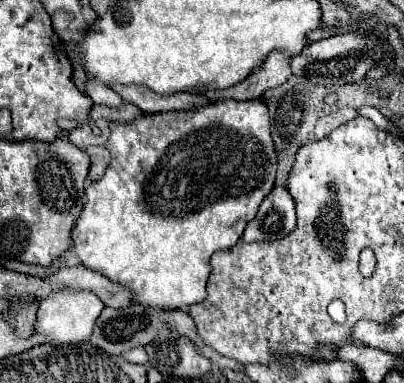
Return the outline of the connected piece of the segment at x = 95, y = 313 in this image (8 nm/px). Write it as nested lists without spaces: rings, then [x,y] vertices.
[[[52,294],[52,298],[40,302],[36,312],[36,334],[42,334],[46,344],[62,346],[62,344],[80,344],[88,342],[92,336],[92,328],[96,318],[100,316],[104,304],[94,294]]]

